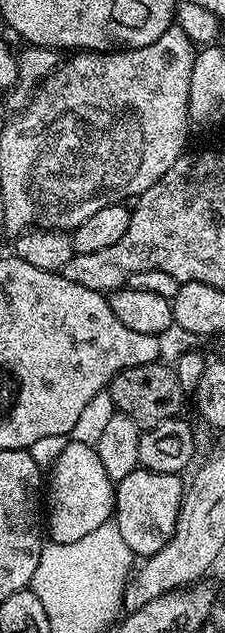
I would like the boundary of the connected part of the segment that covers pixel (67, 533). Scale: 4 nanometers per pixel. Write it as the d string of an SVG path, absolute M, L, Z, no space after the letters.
M67 442L65 449L49 468L49 499L51 508L45 511L45 531L50 542L81 541L93 529L105 525L115 509L115 483L105 473L101 457L89 443Z

